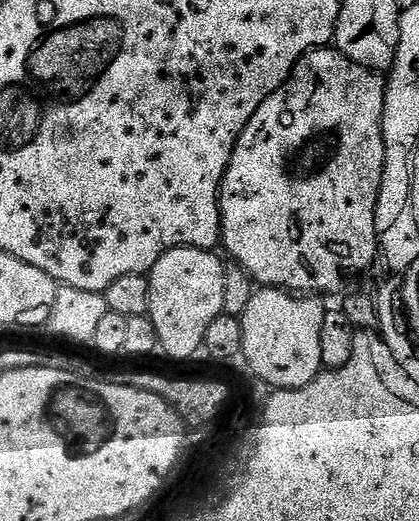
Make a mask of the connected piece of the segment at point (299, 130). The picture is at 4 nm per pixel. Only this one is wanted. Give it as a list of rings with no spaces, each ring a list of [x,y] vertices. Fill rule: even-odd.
[[[334,48],[310,50],[294,66],[294,71],[272,96],[260,104],[260,108],[248,120],[244,132],[239,136],[232,160],[226,169],[222,181],[222,190],[218,193],[218,207],[222,217],[222,241],[233,261],[241,266],[259,287],[277,288],[287,292],[297,292],[302,296],[323,296],[349,291],[361,270],[366,270],[380,254],[378,229],[376,228],[376,204],[380,196],[380,184],[384,176],[384,136],[382,135],[382,117],[386,99],[386,78],[381,73],[364,68],[339,54]]]

